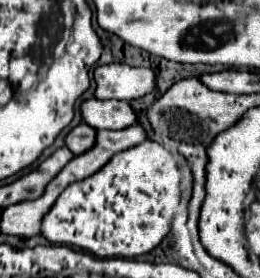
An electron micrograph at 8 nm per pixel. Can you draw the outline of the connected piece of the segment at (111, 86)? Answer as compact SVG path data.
M109 63L95 69L95 97L131 101L149 93L155 85L155 75L145 67L129 67L123 63Z

